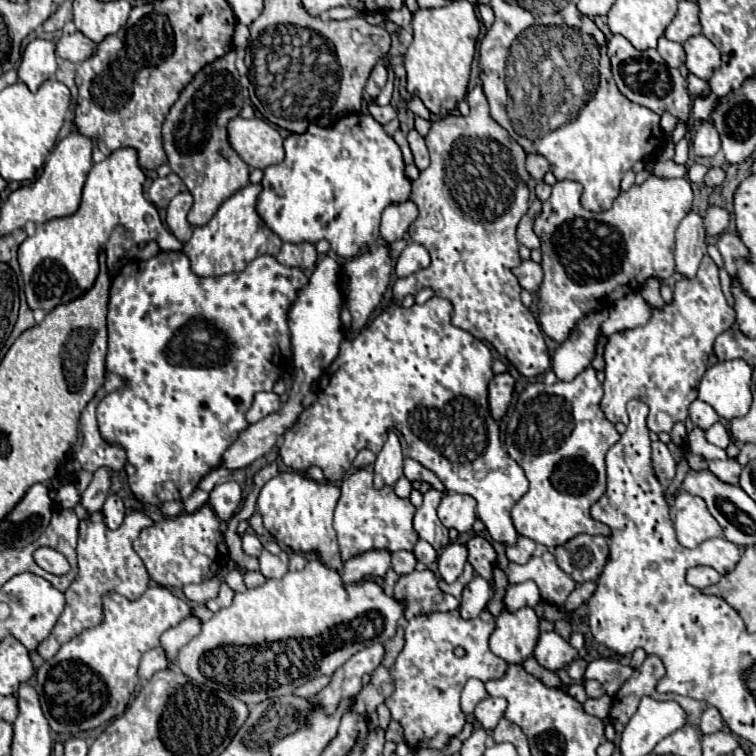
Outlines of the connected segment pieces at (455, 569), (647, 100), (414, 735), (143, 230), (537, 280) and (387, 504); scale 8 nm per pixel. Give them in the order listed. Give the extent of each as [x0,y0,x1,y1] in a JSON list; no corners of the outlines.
[[437,543,467,583],[607,35,691,123],[385,611,507,749],[19,149,183,311],[513,261,543,293],[335,469,419,561]]

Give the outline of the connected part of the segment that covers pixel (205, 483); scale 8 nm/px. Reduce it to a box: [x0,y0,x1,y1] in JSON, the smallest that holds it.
[198,467,230,492]

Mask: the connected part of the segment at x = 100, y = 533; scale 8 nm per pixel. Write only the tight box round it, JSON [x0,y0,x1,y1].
[37,511,153,661]

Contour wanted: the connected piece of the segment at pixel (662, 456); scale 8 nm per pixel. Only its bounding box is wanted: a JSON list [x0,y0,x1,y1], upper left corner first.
[651,441,675,487]

